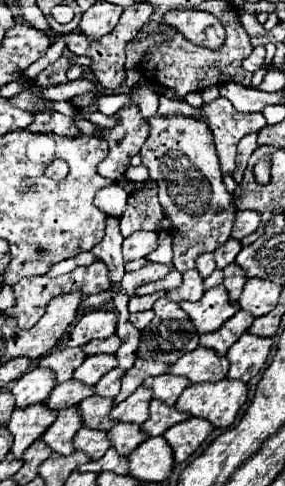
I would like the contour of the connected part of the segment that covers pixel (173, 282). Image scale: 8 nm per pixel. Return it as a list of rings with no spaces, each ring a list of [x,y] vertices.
[[[174,268],[174,270],[170,270],[164,278],[160,278],[160,280],[156,280],[156,282],[150,282],[150,284],[144,284],[144,286],[140,286],[140,290],[136,292],[136,294],[152,294],[152,292],[158,292],[158,290],[172,290],[172,288],[178,288],[182,284],[182,274]]]

